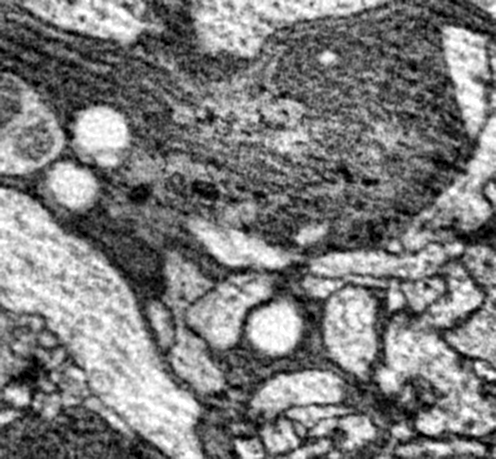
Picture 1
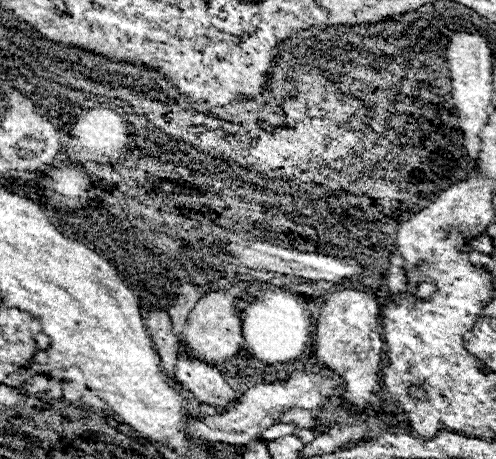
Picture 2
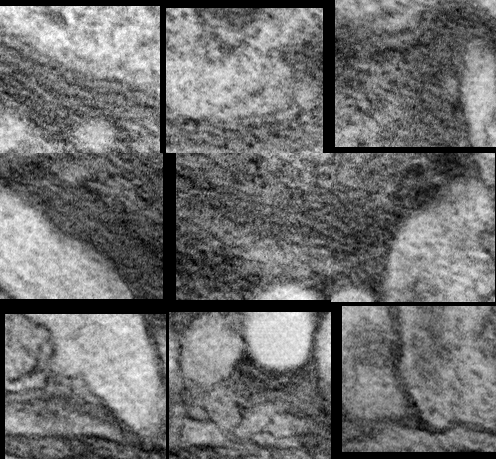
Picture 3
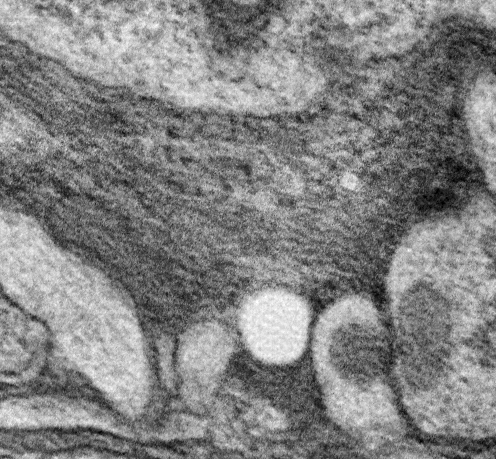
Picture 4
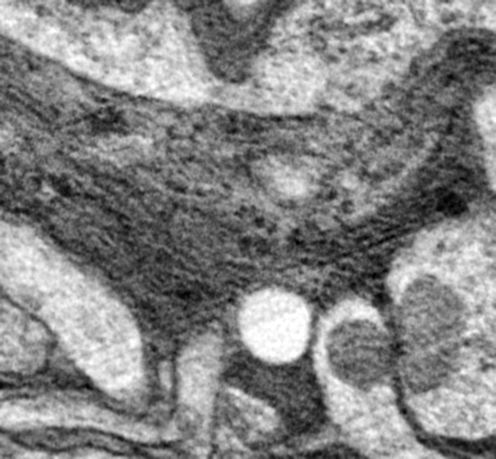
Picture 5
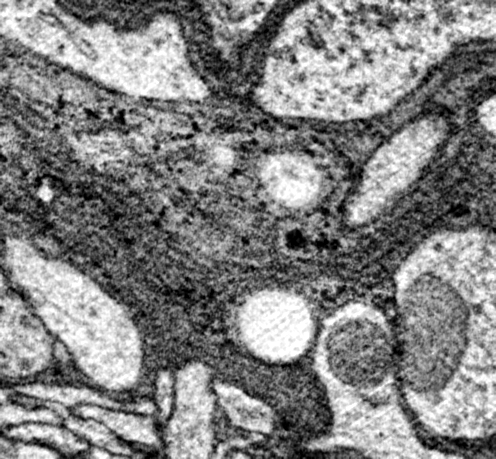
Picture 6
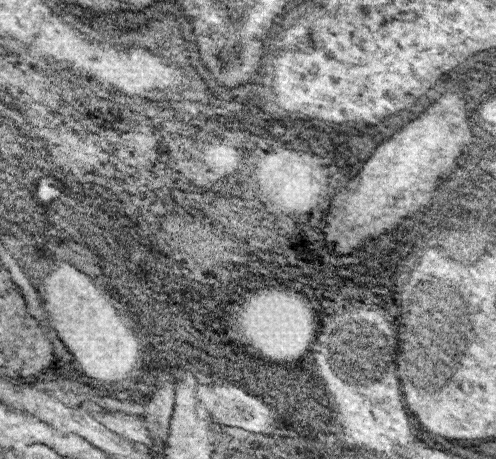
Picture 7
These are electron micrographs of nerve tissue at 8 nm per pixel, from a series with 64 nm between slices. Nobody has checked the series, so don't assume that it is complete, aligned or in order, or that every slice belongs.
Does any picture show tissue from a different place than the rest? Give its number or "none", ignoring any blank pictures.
none

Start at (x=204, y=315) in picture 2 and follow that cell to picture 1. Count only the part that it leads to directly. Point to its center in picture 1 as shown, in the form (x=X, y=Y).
(x=219, y=317)

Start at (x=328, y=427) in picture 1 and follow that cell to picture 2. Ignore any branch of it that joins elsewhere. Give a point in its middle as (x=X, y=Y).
(x=307, y=436)

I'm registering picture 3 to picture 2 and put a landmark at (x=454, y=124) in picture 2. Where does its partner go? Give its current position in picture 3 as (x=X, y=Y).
(x=458, y=117)

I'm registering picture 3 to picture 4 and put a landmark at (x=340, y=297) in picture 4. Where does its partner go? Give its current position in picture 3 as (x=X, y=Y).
(x=338, y=292)

